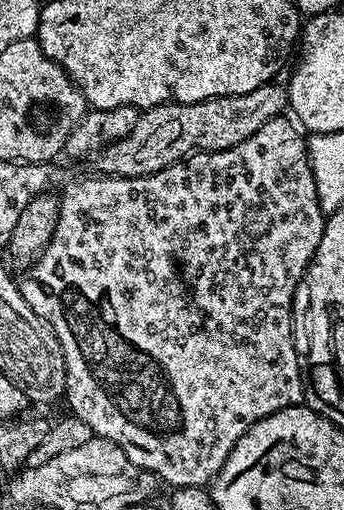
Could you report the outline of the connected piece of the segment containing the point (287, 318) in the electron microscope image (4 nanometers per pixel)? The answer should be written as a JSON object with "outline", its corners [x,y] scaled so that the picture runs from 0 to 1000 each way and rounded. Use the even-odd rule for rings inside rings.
{"outline":[[[828,229],[791,233],[776,237],[776,245],[765,245],[765,253],[753,253],[753,261],[718,269],[718,276],[706,276],[672,292],[570,298],[529,312],[520,320],[477,327],[471,335],[456,335],[448,343],[407,343],[378,351],[360,351],[355,343],[294,343],[279,347],[282,351],[224,351],[215,359],[195,361],[189,376],[174,376],[172,382],[172,433],[160,441],[160,457],[145,473],[154,484],[142,482],[142,478],[131,482],[128,492],[108,502],[96,520],[70,533],[73,549],[64,545],[55,555],[61,580],[78,590],[78,598],[90,598],[90,606],[102,606],[102,614],[113,614],[113,622],[125,622],[148,637],[148,645],[183,684],[183,708],[189,710],[189,773],[183,782],[186,788],[201,788],[198,804],[241,825],[253,825],[253,833],[265,833],[279,859],[308,861],[334,873],[346,873],[363,882],[369,896],[392,914],[416,924],[436,924],[436,927],[456,933],[471,949],[494,947],[494,957],[503,959],[520,955],[596,955],[616,947],[619,937],[642,925],[642,916],[674,888],[677,876],[695,865],[695,857],[706,857],[706,849],[718,849],[718,841],[730,841],[730,833],[741,833],[756,822],[776,818],[788,810],[820,806],[826,798],[866,796],[887,780],[881,712],[878,706],[875,712],[863,706],[863,680],[852,675],[852,584],[863,578],[863,561],[872,555],[878,561],[881,549],[890,545],[898,510],[922,494],[922,482],[939,465],[951,422],[927,402],[927,386],[916,371],[916,347],[898,322],[890,267],[849,239],[843,241],[828,235]]]}

